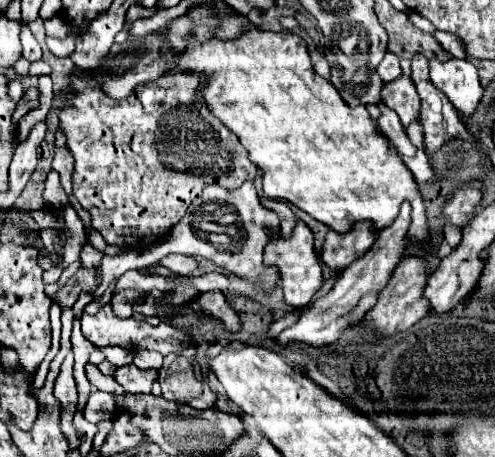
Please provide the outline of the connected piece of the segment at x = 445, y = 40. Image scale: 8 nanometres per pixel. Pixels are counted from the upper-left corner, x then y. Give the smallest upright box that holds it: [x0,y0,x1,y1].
[435,31,466,58]

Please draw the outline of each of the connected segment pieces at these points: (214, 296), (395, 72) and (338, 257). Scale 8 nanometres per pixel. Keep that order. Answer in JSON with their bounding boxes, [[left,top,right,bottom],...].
[[189,290,241,332],[377,52,401,82],[321,224,377,272]]

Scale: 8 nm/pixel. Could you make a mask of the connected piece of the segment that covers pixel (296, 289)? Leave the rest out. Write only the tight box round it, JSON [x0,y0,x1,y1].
[265,220,323,308]

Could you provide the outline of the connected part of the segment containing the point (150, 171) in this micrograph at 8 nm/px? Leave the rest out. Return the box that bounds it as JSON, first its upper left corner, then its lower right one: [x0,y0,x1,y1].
[59,72,257,248]

